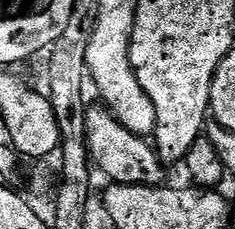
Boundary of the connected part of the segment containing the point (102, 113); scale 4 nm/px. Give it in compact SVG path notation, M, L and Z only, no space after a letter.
M94 105L87 108L88 153L95 170L109 175L113 184L126 186L159 187L165 182L165 164L160 162L156 148L147 138L140 138L130 129L124 128L108 107Z

